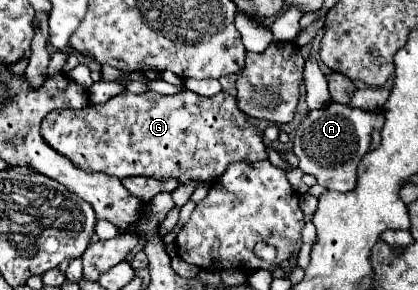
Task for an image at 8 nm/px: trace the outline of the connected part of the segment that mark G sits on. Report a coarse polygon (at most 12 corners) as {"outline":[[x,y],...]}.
{"outline":[[226,91],[50,111],[76,167],[210,183],[268,157]]}

